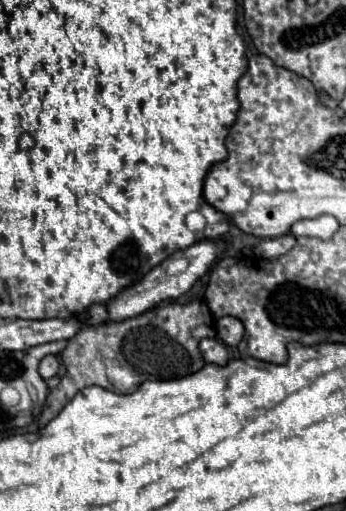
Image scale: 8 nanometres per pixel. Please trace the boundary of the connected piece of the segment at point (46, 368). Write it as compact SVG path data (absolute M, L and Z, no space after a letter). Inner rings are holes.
M55 354L45 356L45 358L41 360L41 364L39 364L39 374L41 374L45 380L49 380L49 378L53 378L57 372L59 372L59 358L57 358Z

